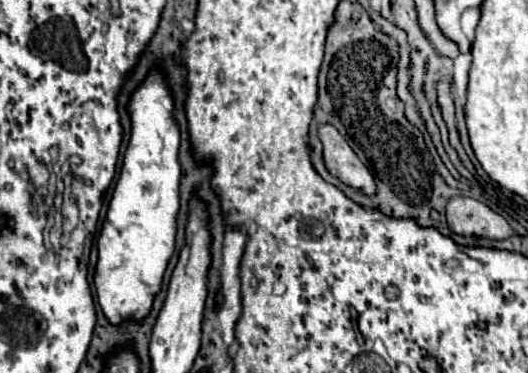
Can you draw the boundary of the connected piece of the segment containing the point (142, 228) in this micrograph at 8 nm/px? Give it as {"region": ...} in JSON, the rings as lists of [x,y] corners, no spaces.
{"region":[[[152,70],[128,104],[132,116],[132,136],[124,154],[120,178],[108,206],[106,222],[98,238],[96,298],[112,326],[122,322],[142,322],[156,294],[162,276],[176,248],[176,224],[180,210],[180,132],[172,118],[170,88],[160,70]]]}

